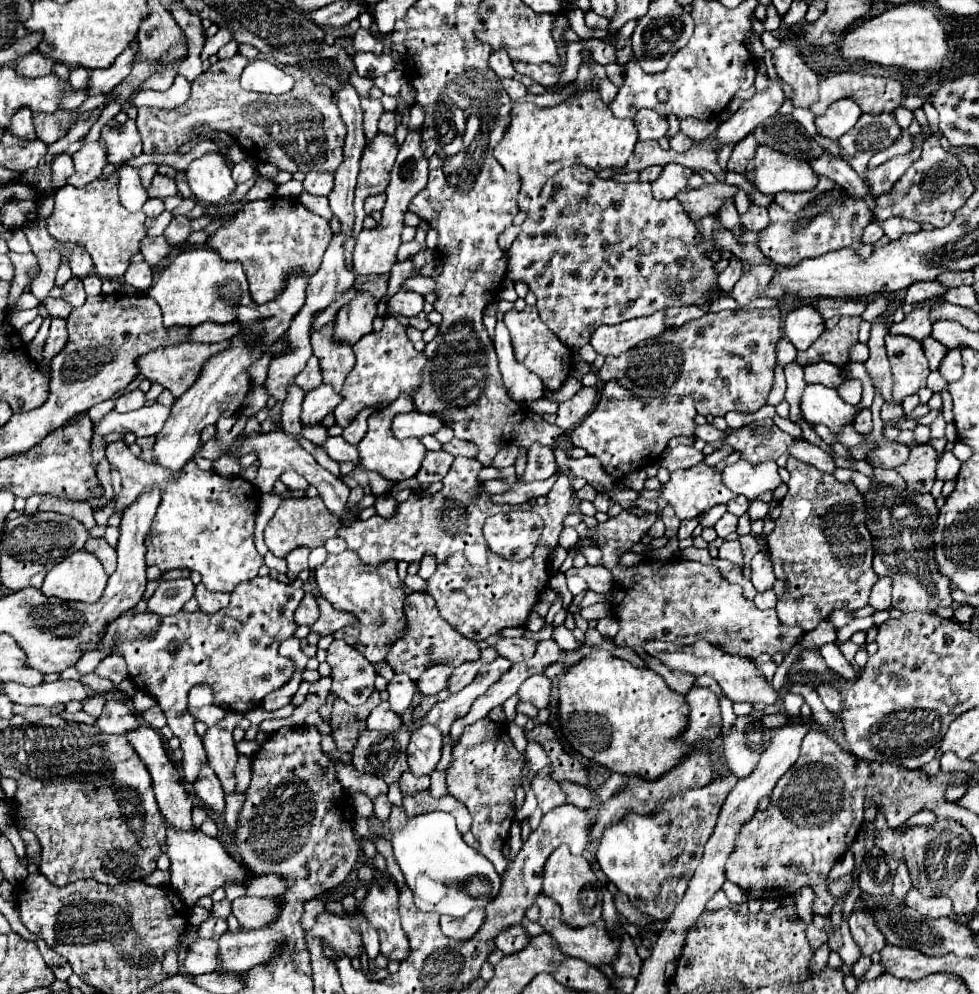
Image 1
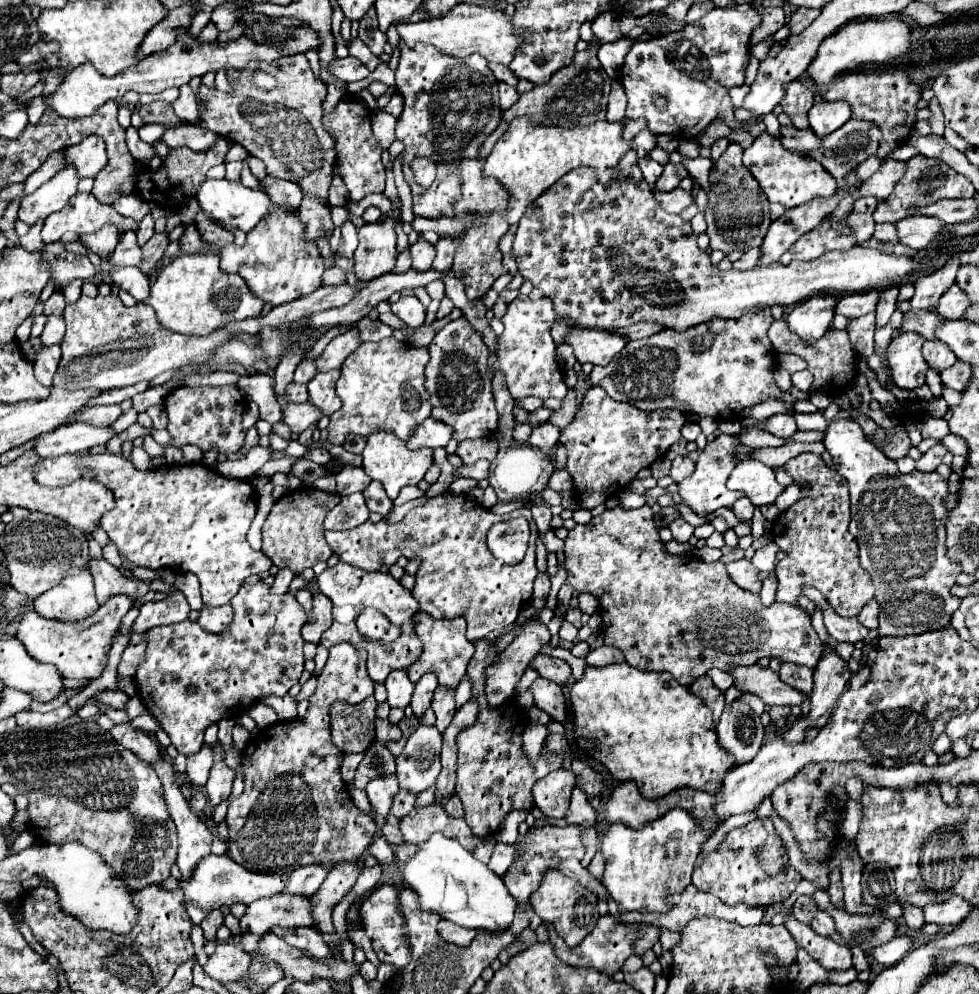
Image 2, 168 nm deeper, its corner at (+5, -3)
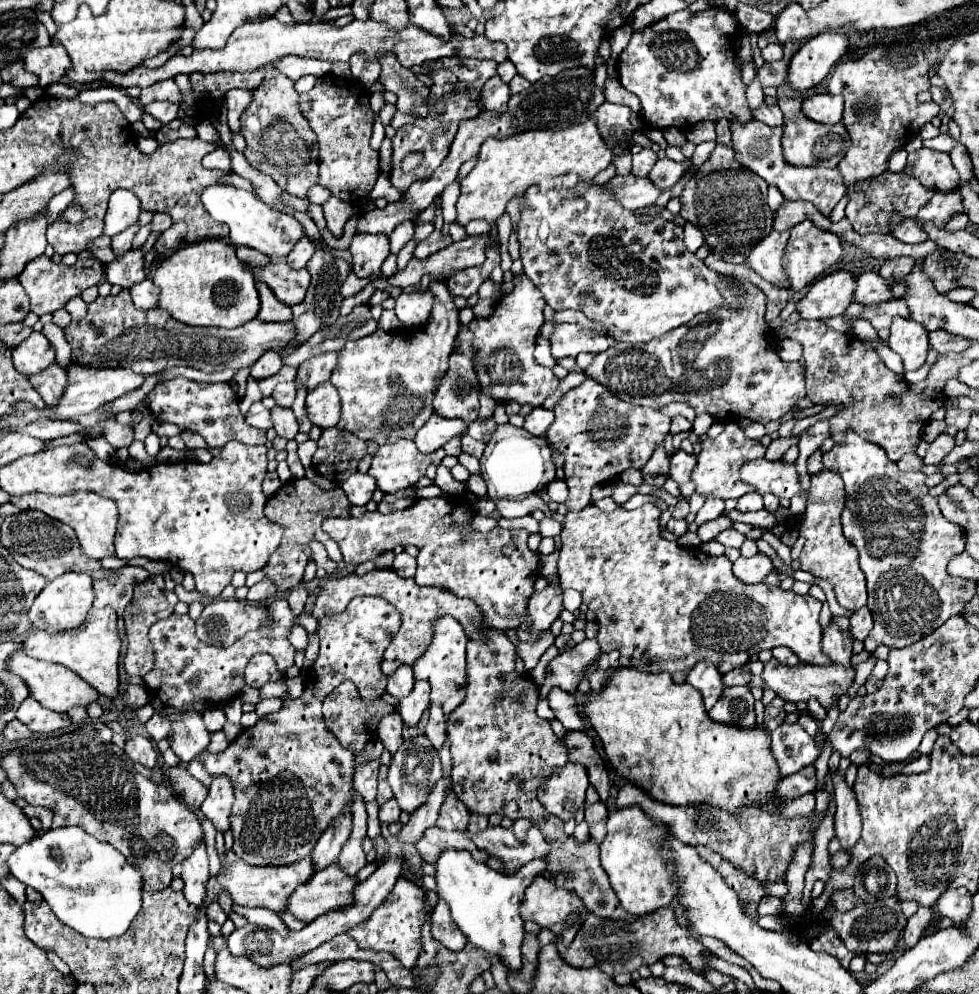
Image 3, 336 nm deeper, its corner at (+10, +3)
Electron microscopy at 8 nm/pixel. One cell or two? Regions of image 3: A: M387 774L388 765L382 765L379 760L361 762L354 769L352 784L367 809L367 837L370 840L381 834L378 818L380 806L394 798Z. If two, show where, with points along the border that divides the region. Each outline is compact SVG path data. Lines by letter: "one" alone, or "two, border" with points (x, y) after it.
A: two, border (381, 764), (377, 774), (375, 796), (375, 801), (379, 806)

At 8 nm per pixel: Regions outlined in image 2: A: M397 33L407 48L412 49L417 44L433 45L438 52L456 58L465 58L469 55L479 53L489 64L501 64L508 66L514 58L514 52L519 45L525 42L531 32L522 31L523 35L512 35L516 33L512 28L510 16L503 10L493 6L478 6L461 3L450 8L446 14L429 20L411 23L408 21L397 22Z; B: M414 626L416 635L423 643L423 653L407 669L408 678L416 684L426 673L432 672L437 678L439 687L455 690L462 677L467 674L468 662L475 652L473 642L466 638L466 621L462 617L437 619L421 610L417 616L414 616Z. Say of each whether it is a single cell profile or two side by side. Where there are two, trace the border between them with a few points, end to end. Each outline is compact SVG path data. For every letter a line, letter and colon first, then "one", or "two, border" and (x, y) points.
A: one
B: one

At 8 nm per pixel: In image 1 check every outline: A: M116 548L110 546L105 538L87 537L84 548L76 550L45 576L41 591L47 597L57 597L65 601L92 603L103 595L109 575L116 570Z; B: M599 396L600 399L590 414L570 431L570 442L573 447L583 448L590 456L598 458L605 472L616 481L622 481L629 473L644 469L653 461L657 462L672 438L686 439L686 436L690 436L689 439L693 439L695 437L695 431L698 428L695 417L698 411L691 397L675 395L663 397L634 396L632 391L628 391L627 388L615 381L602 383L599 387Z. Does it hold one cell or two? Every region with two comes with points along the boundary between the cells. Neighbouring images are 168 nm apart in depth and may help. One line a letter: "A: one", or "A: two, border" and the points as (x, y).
A: two, border (84, 549), (90, 551), (98, 559), (108, 575)
B: one

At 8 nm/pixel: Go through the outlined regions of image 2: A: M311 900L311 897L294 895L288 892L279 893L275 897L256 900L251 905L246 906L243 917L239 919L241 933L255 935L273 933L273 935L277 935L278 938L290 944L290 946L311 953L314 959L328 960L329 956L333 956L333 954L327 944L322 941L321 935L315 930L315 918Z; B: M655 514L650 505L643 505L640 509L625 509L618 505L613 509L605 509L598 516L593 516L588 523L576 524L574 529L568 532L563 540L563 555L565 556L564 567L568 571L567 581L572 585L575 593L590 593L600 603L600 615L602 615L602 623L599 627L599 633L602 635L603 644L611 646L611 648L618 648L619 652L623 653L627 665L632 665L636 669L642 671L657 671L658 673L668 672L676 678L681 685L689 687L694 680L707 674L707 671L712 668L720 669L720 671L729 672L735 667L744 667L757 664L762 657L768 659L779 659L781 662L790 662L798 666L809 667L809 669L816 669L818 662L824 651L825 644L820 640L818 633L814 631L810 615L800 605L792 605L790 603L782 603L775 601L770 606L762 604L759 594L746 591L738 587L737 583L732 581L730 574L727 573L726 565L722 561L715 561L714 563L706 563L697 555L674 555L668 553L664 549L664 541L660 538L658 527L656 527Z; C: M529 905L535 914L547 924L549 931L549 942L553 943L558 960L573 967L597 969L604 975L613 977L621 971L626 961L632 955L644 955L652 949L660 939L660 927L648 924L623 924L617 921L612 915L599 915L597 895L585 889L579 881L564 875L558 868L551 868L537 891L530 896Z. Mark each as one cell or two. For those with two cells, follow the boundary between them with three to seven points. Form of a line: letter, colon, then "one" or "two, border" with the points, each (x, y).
A: two, border (314, 928), (286, 928), (280, 926), (272, 927), (269, 932)
B: one
C: two, border (600, 916), (593, 929), (578, 944), (572, 947), (555, 932), (549, 923), (547, 924)

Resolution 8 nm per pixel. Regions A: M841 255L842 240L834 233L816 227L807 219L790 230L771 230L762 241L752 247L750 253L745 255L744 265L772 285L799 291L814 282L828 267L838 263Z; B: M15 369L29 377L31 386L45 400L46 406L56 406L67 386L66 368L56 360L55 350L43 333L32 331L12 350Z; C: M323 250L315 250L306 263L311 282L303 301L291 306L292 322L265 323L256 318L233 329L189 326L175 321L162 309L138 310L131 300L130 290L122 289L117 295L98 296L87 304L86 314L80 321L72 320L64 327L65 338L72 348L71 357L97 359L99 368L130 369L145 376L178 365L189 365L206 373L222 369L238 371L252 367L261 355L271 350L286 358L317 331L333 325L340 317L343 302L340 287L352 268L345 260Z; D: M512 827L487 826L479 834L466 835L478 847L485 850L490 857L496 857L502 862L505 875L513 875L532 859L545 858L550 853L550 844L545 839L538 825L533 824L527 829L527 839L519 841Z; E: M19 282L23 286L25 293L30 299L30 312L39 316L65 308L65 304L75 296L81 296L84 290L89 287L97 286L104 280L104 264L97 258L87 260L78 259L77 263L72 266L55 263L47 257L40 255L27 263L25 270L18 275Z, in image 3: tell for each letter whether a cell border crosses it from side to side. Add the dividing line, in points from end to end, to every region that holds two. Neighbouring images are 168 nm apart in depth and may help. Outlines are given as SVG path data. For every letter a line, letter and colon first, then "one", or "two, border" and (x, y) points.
A: two, border (790, 230), (781, 256), (781, 264), (788, 277), (790, 287)
B: two, border (56, 360), (42, 369), (29, 377)
C: two, border (292, 321), (294, 327), (292, 339), (279, 351)
D: one
E: one

